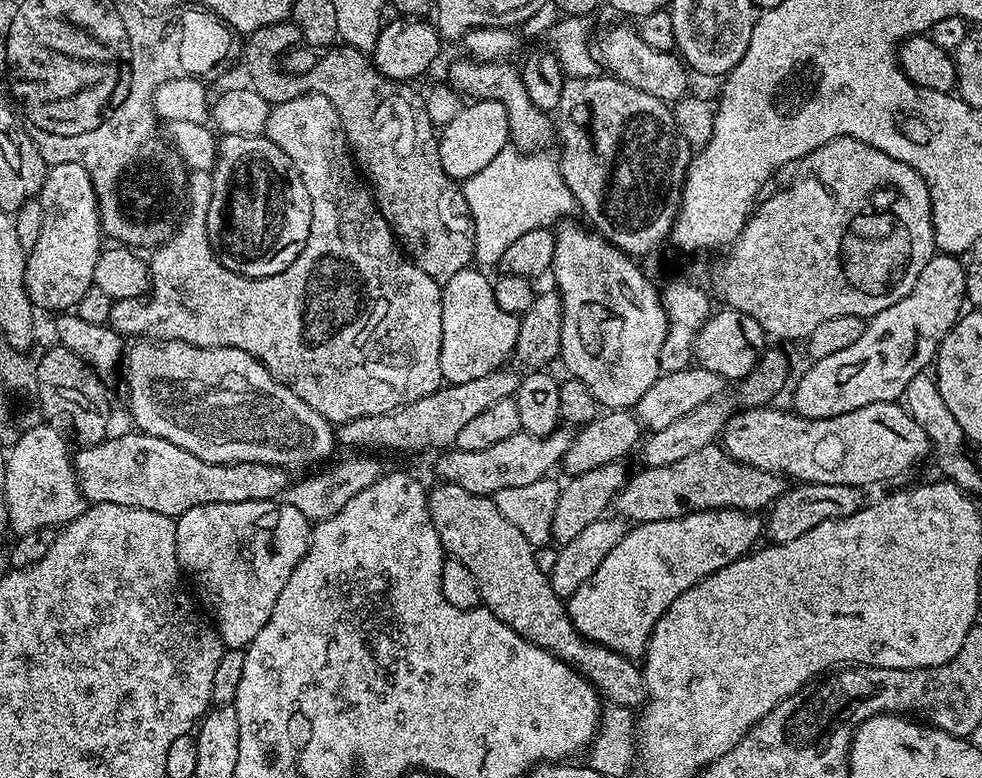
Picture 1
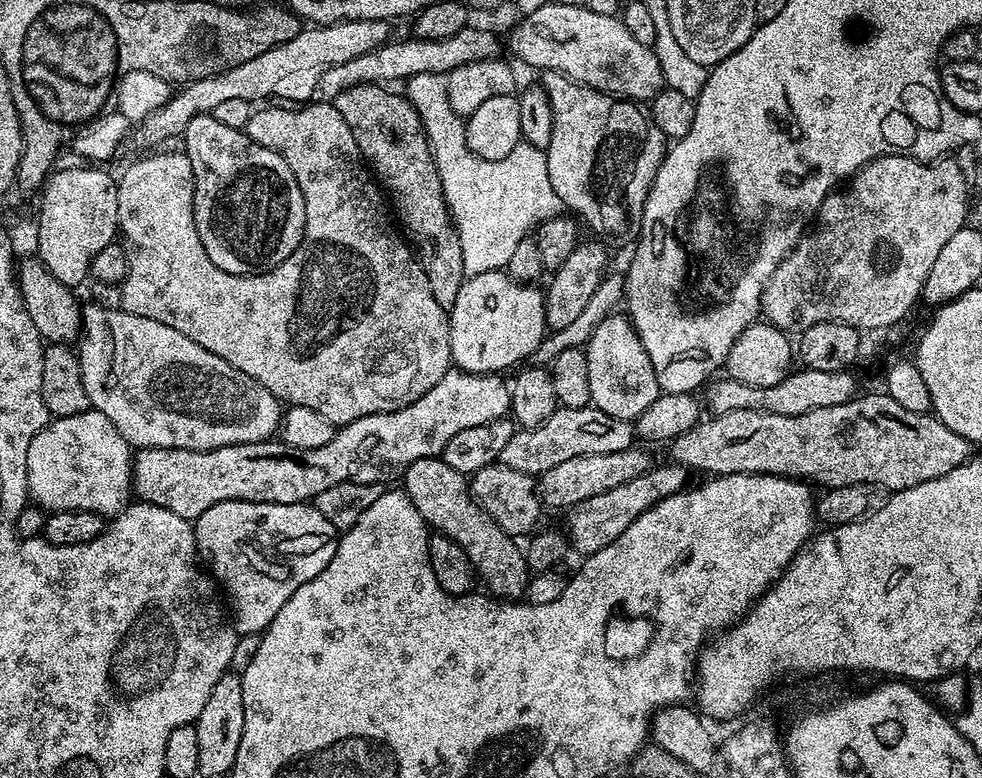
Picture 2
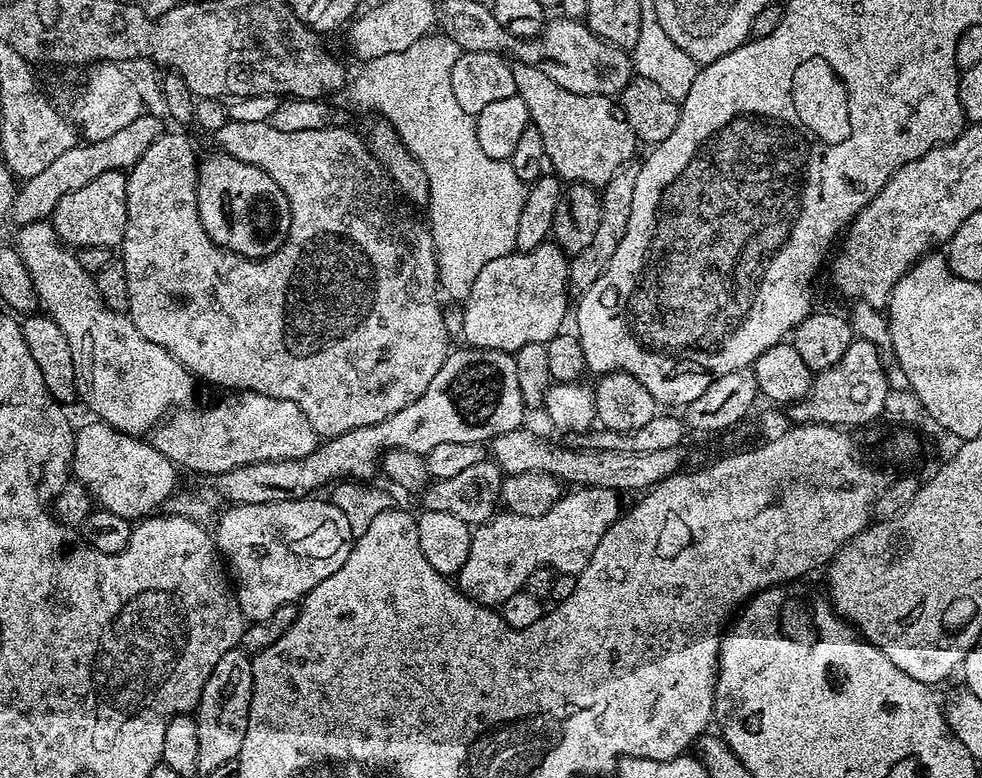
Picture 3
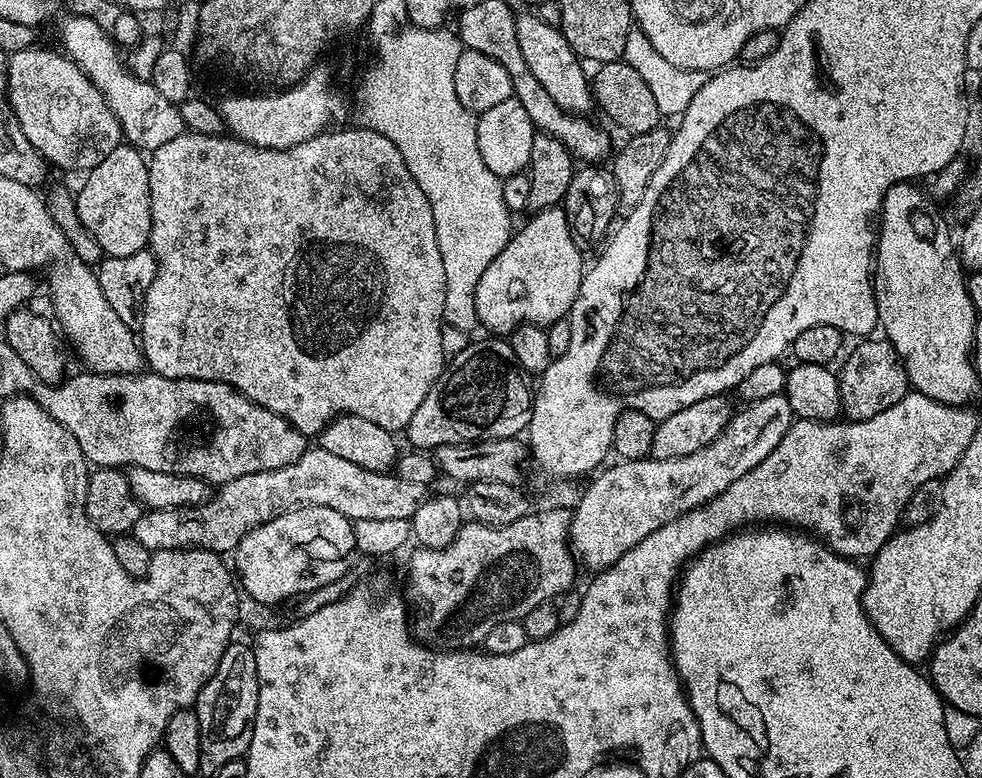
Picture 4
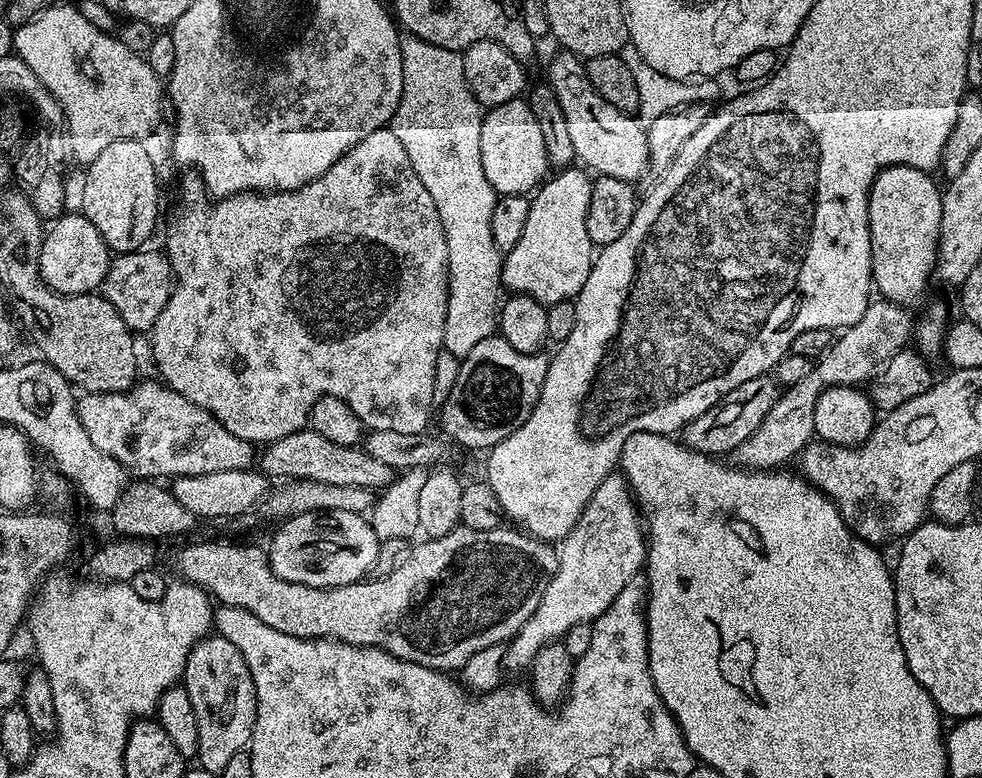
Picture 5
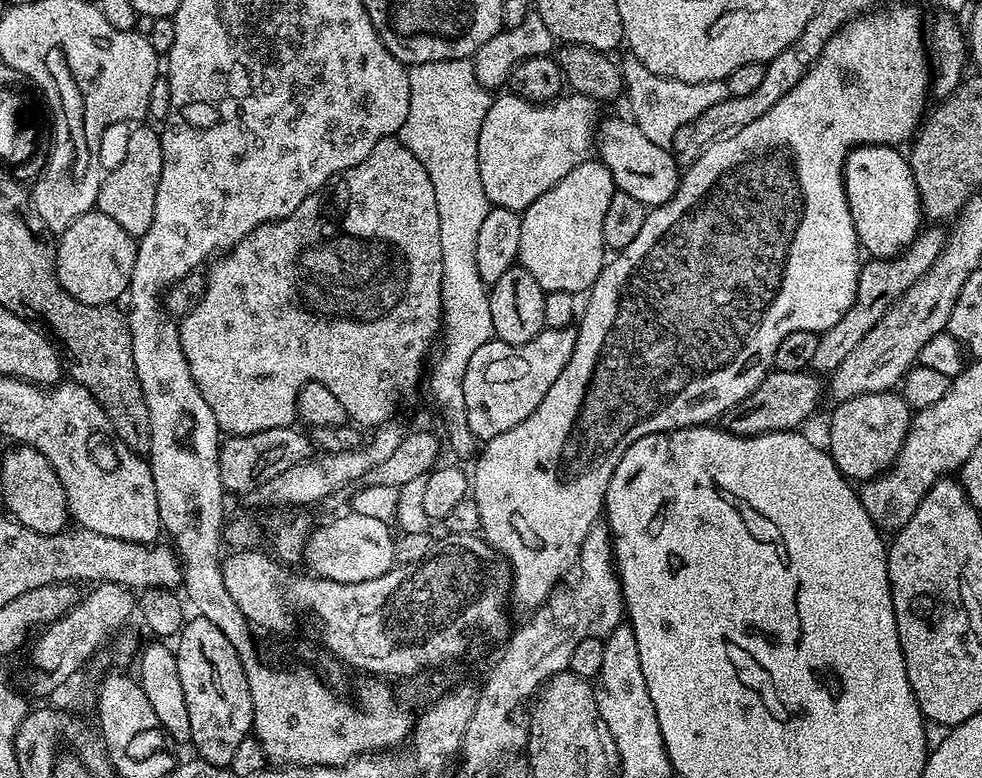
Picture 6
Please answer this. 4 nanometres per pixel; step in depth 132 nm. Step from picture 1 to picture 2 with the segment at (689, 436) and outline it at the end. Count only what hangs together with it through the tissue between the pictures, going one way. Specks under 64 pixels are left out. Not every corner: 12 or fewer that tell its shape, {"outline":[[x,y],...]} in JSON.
{"outline":[[639,446],[569,458],[538,478],[545,509],[571,510],[653,467]]}

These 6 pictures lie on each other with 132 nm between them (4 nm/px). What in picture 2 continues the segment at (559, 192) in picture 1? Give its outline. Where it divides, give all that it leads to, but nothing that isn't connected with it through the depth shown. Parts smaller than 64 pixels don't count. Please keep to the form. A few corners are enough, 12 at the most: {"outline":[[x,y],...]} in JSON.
{"outline":[[447,75],[412,76],[465,277],[507,269],[564,203],[545,149],[468,149]]}

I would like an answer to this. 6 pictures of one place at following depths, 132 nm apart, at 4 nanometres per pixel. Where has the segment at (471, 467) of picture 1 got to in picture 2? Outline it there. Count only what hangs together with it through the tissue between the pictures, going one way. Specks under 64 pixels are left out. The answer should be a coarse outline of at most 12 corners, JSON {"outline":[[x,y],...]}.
{"outline":[[595,406],[520,428],[499,463],[539,478],[569,458],[633,447]]}

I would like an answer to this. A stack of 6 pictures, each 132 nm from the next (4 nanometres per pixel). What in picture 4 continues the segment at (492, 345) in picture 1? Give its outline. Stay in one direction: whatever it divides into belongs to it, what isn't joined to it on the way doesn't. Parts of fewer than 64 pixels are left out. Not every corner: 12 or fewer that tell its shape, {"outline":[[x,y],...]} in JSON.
{"outline":[[563,207],[529,215],[478,282],[492,334],[567,317],[586,271]]}

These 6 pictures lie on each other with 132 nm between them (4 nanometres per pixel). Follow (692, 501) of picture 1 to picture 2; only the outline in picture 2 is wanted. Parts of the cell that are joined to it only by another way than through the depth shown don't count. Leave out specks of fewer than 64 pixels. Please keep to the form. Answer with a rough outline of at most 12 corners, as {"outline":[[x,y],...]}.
{"outline":[[675,462],[567,513],[571,547],[610,546],[650,506],[683,492],[689,469]]}

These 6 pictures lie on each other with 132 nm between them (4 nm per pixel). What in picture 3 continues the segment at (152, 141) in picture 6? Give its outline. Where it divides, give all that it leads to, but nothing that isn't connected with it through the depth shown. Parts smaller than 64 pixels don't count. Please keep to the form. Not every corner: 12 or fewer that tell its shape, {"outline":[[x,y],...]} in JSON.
{"outline":[[124,172],[58,202],[61,244],[115,249],[126,230]]}

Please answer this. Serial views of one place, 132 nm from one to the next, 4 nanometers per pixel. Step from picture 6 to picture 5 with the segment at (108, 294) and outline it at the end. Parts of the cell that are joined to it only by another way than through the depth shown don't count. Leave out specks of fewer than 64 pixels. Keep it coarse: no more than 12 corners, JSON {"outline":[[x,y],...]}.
{"outline":[[79,211],[45,231],[46,286],[86,296],[103,285],[114,256]]}

